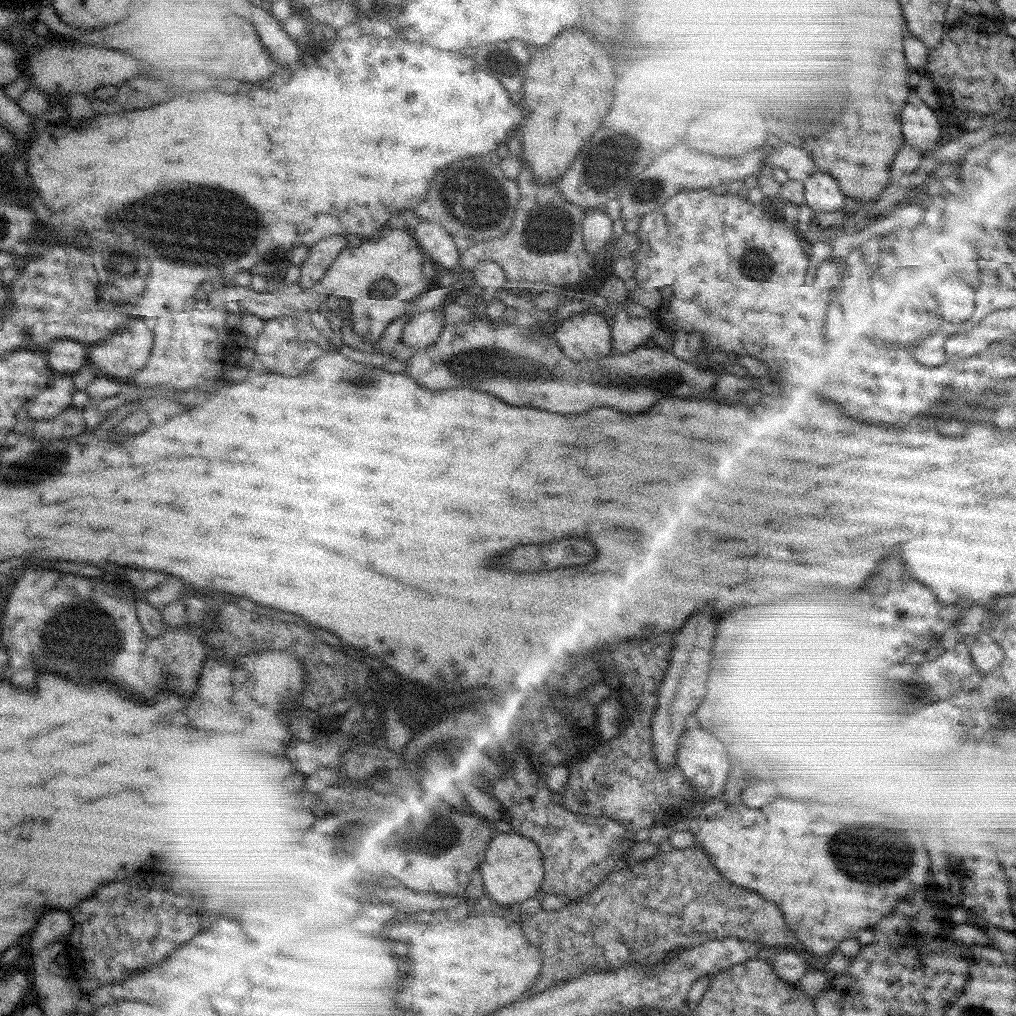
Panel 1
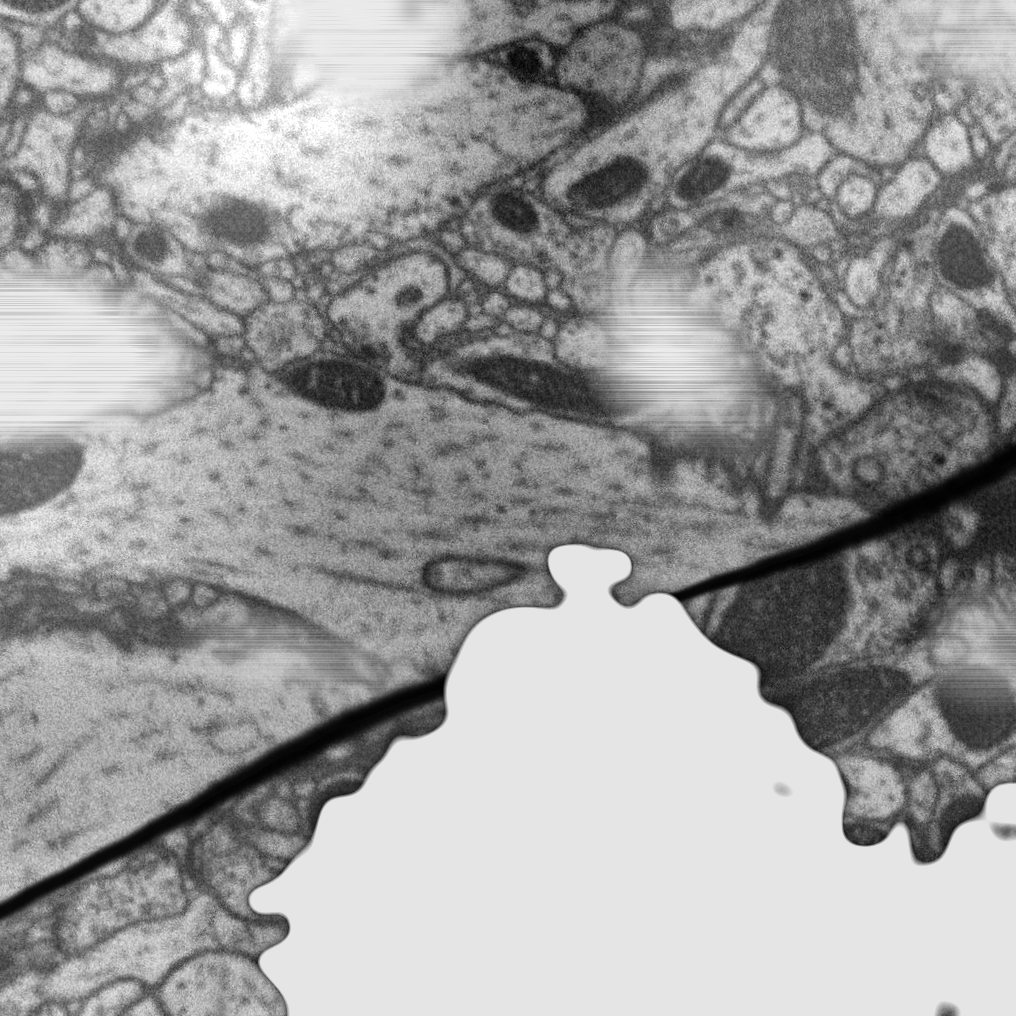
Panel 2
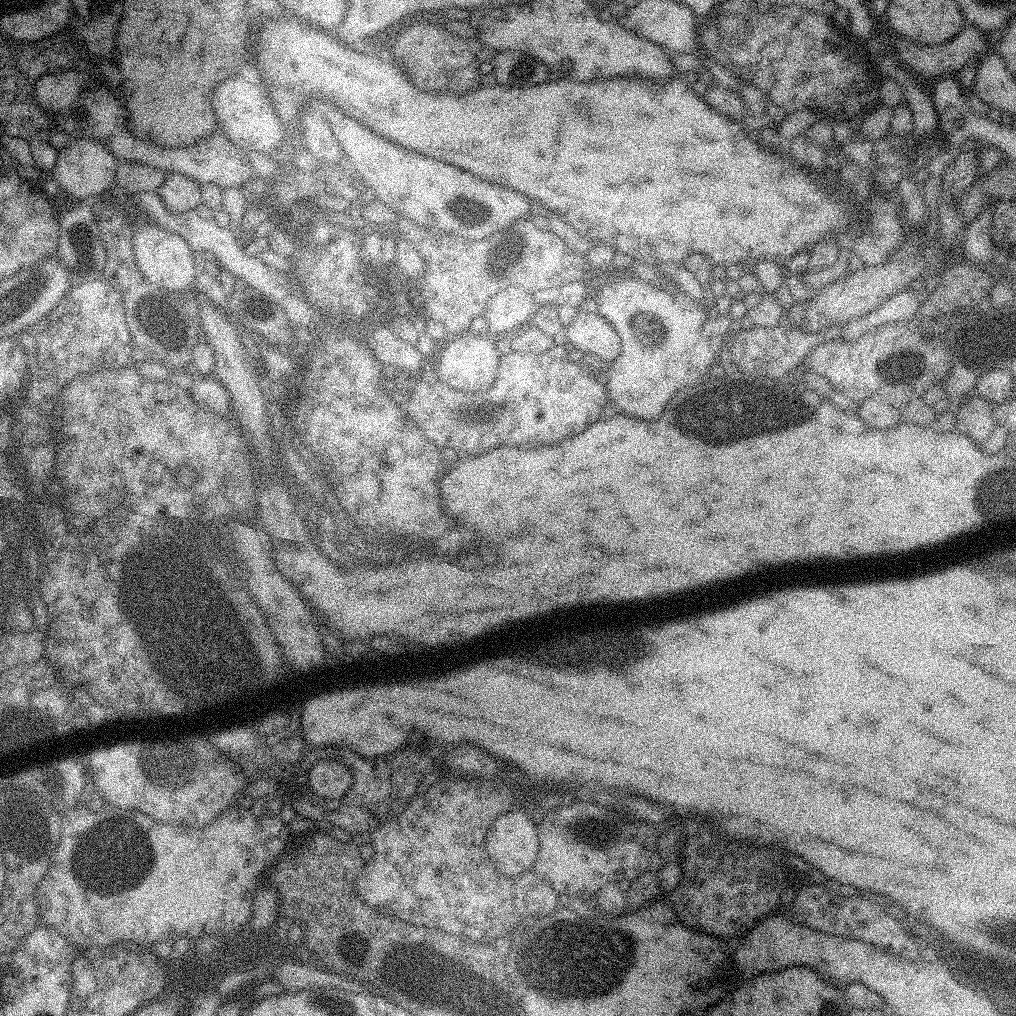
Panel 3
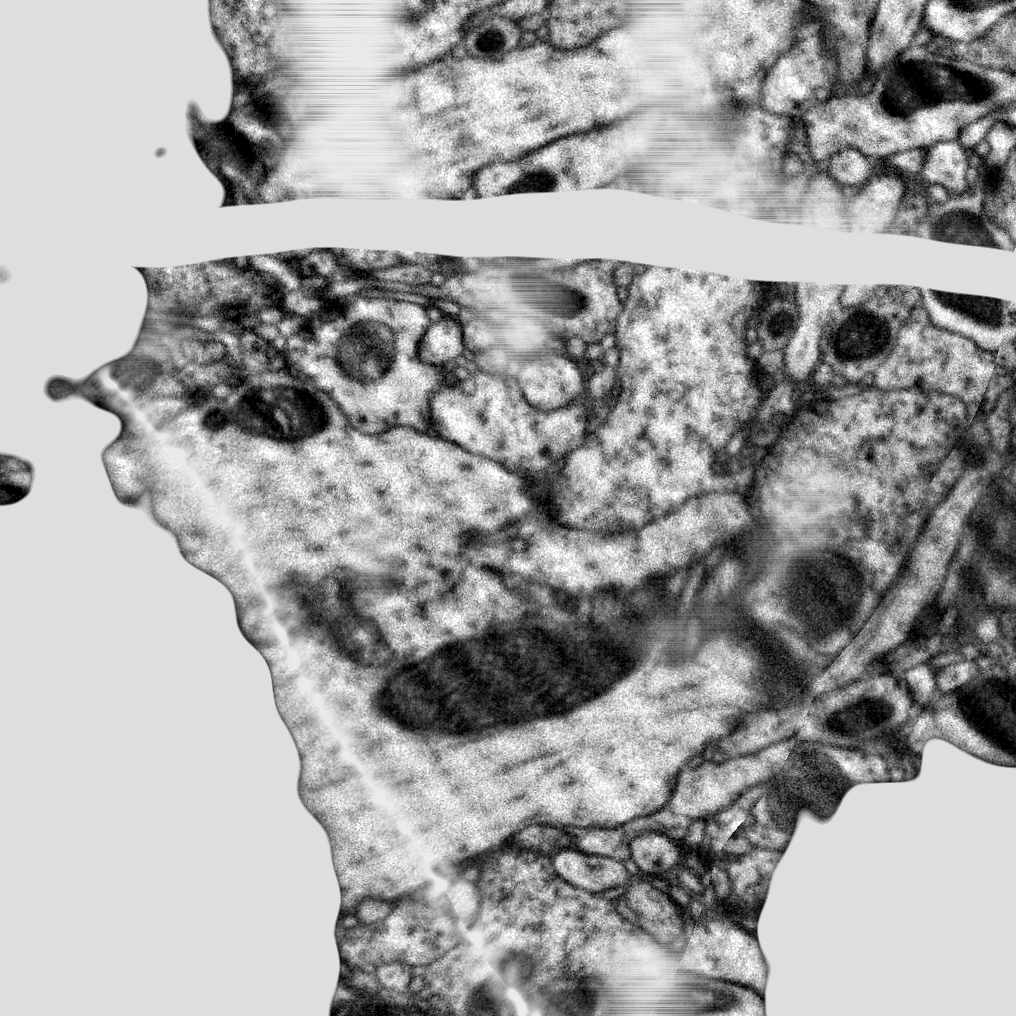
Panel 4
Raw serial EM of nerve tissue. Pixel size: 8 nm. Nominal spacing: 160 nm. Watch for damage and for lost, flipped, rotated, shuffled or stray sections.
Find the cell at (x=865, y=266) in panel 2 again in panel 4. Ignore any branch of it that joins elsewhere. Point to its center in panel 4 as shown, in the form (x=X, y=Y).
(x=869, y=215)

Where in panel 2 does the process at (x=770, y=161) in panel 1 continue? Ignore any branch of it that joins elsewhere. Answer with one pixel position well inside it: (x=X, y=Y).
(x=839, y=169)

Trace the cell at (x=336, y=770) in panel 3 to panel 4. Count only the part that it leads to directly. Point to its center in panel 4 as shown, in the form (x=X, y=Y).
(x=657, y=856)

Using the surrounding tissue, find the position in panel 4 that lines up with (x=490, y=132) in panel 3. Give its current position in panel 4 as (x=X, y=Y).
(x=533, y=89)

